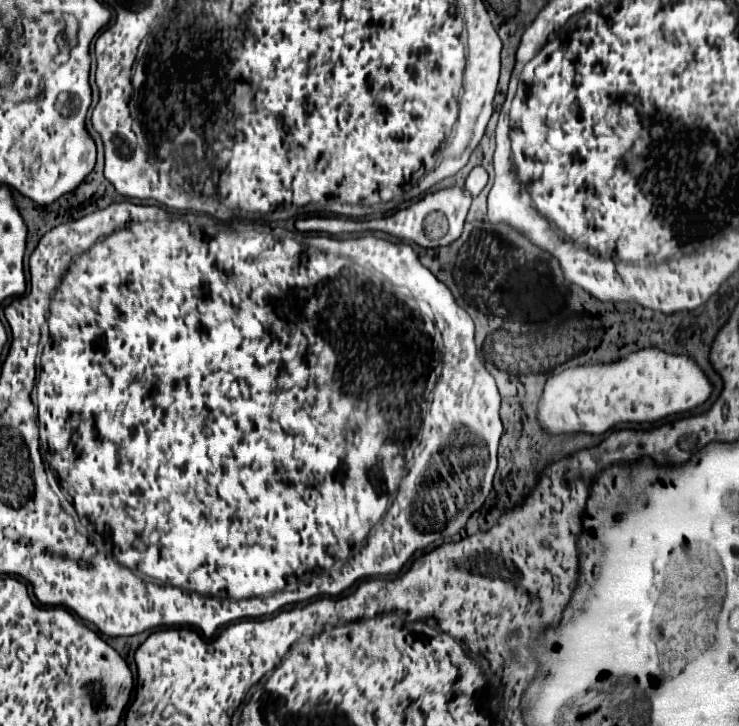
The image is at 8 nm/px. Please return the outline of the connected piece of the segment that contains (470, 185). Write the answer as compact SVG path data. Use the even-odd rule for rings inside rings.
M476 166L476 168L472 168L472 172L466 178L466 188L470 190L472 196L478 196L482 192L482 188L486 186L486 182L488 182L488 172L482 166Z

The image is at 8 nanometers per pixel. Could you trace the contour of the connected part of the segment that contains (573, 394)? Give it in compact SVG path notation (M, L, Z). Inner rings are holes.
M644 348L614 364L584 364L548 378L538 402L540 426L550 434L600 434L621 423L650 423L696 408L706 402L712 384L688 356L672 356L658 348Z

